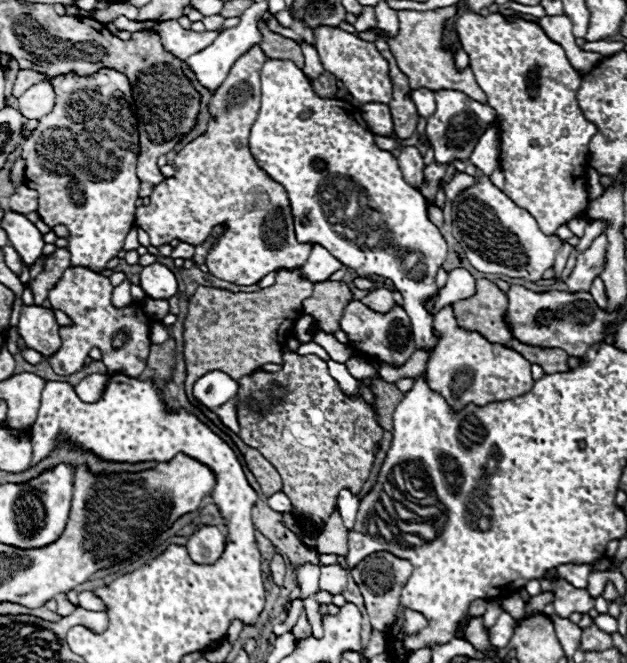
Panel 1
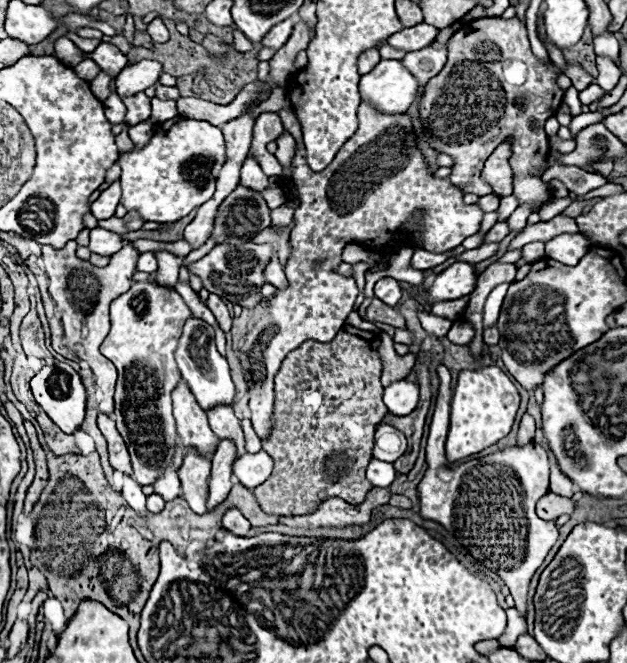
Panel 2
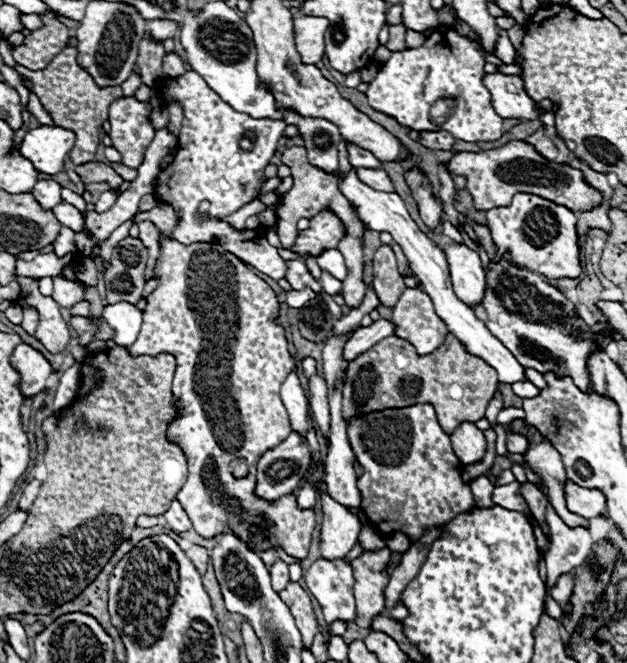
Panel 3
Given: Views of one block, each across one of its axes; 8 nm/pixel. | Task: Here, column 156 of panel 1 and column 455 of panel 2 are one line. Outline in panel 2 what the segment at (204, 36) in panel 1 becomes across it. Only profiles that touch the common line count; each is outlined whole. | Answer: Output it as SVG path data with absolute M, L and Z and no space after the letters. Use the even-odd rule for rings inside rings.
M446 26L440 30L436 40L430 42L426 48L416 50L416 52L408 52L402 58L402 64L406 64L406 68L410 68L410 72L414 72L420 86L424 86L446 64L448 42L454 36L454 32L456 32L454 26Z

